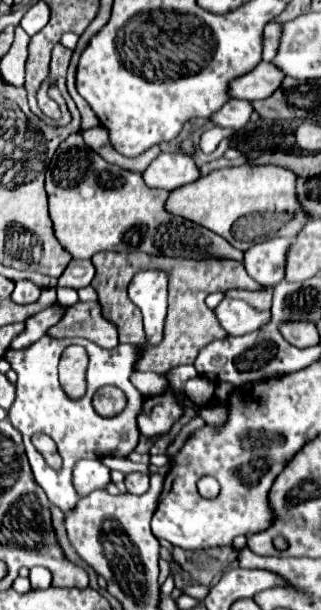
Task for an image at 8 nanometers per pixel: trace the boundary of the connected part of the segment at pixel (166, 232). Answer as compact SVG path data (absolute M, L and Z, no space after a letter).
M82 132L70 134L58 146L46 170L46 192L54 236L72 258L92 258L100 250L140 250L170 258L242 260L242 252L230 246L222 236L200 224L168 214L164 210L168 192L148 188L140 174L102 160L84 144Z

